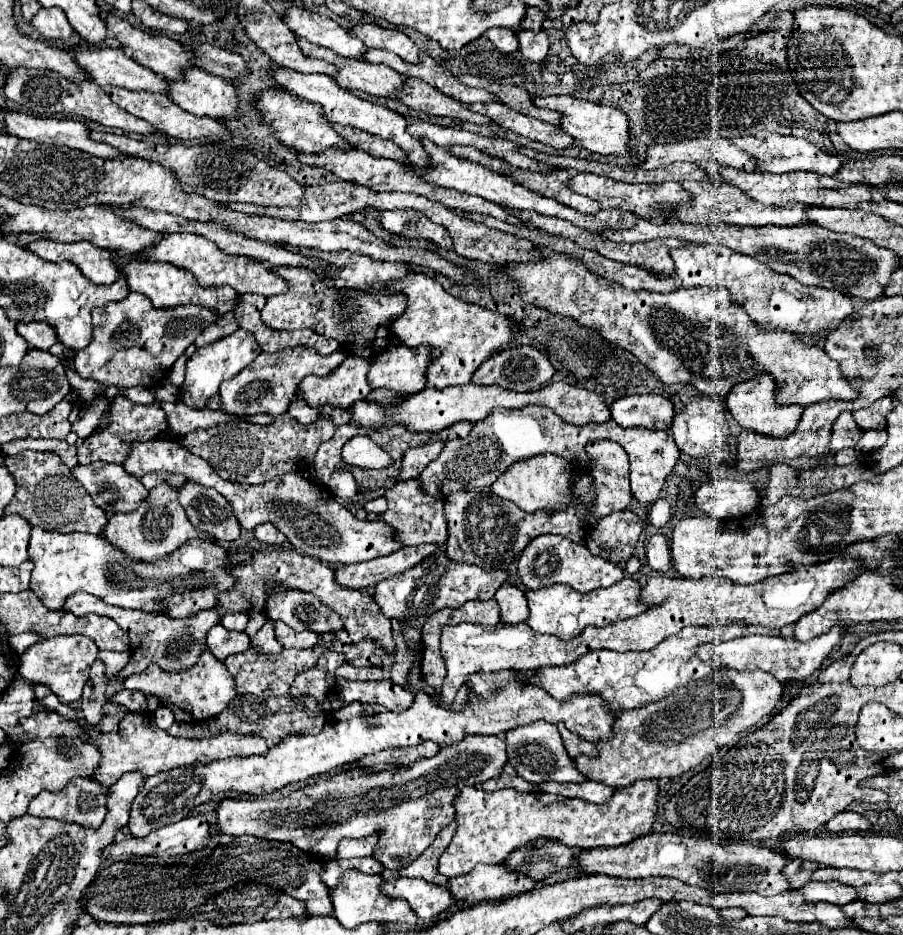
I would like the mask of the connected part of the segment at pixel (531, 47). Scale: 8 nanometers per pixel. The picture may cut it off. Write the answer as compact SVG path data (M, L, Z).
M520 30L516 32L520 42L520 54L524 60L542 62L548 54L548 36L546 32L532 32L532 30Z

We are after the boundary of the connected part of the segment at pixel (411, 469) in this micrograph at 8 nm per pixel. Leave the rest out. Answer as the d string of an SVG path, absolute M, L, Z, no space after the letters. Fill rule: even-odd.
M428 442L428 444L424 444L424 446L406 450L404 456L402 456L400 472L394 476L394 482L418 478L420 472L440 454L442 448L444 448L444 444L440 444L440 442Z

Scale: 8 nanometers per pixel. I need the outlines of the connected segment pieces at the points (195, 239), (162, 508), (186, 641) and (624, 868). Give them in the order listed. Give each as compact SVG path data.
M166 234L164 240L160 244L156 244L156 248L152 248L152 252L148 252L148 256L138 256L142 260L156 260L156 262L172 262L180 268L190 270L198 284L202 286L220 286L220 284L230 284L238 294L244 292L252 292L252 294L260 294L260 296L274 296L274 294L284 294L288 292L288 282L282 280L280 276L276 276L276 272L270 268L270 264L266 260L252 260L248 256L230 256L226 252L222 252L220 248L216 248L216 244L212 244L210 240L206 240L204 236L198 234Z
M160 484L150 490L148 498L140 504L138 510L132 514L114 514L108 518L108 524L104 526L104 538L120 548L128 558L134 562L152 564L164 556L168 556L172 550L182 546L190 538L204 538L202 532L196 532L192 524L188 524L188 518L184 516L184 508L176 504L176 488Z
M78 592L76 596L70 596L64 604L64 610L70 610L76 616L84 616L90 612L108 616L128 634L128 638L132 642L132 656L130 656L128 666L120 670L120 674L118 674L120 678L128 678L132 674L144 672L148 668L148 664L152 664L152 662L160 664L160 668L166 668L168 672L178 672L178 670L190 668L192 664L196 664L196 656L206 646L208 628L212 628L220 620L216 610L198 612L196 616L190 616L184 620L174 620L164 614L150 614L150 612L142 612L142 610L124 610L124 608L104 604L104 600L100 600L92 594L86 594L86 592Z
M646 834L634 842L618 848L580 850L578 862L588 874L608 874L620 878L648 878L670 876L686 884L706 888L710 892L756 892L762 896L776 896L788 892L784 866L790 862L784 852L754 844L720 846L702 838L682 838L678 834Z

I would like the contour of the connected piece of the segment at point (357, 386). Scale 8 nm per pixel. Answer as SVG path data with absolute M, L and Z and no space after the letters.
M348 354L346 360L328 376L306 376L298 388L308 406L316 408L320 404L336 404L344 408L370 394L372 388L366 380L368 368L370 362Z

